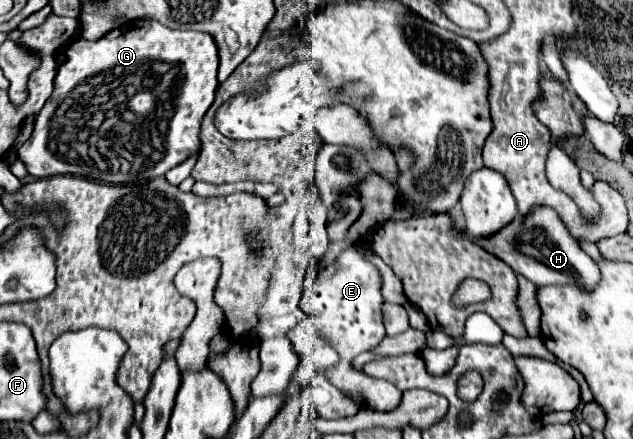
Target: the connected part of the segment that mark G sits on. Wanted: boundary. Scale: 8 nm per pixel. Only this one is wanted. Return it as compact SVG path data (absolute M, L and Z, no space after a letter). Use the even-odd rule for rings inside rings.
M147 23L137 29L123 25L95 43L77 39L67 49L65 63L57 69L53 95L37 113L31 139L21 146L17 156L25 163L27 173L37 179L79 175L125 185L137 179L161 177L199 153L201 123L219 85L217 67L217 47L209 35L171 31L161 23ZM89 79L95 83L87 85ZM113 79L121 83L113 83ZM113 105L119 105L119 109L123 105L123 111L135 117L133 125L113 123L117 115L103 115ZM91 117L93 121L109 121L109 141L101 139L105 125L87 125Z

